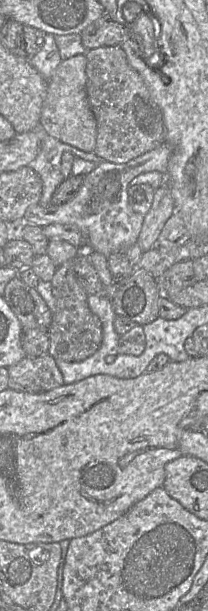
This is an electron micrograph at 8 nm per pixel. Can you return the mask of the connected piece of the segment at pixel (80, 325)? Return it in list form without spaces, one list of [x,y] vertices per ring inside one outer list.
[[[73,260],[60,265],[50,282],[56,306],[52,311],[51,325],[48,330],[48,353],[55,359],[67,362],[83,361],[99,349],[103,338],[102,323],[88,306],[88,295],[77,281]]]

